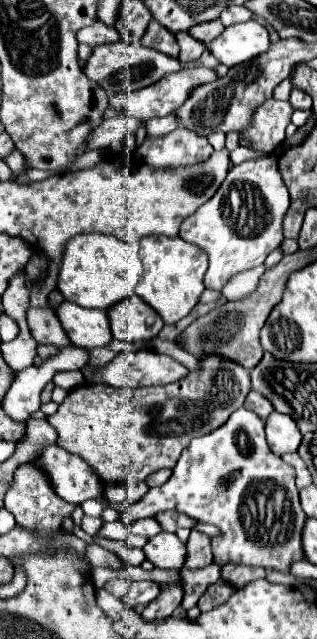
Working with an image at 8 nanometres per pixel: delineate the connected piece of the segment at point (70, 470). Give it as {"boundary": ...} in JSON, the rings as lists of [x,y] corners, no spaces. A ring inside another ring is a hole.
{"boundary":[[[56,444],[44,448],[36,460],[46,468],[52,484],[56,484],[56,492],[64,500],[82,504],[102,494],[102,484],[96,476],[92,476],[88,464],[82,458],[64,452]]]}

